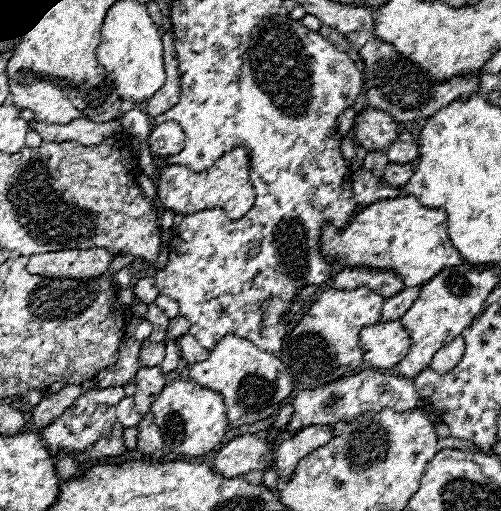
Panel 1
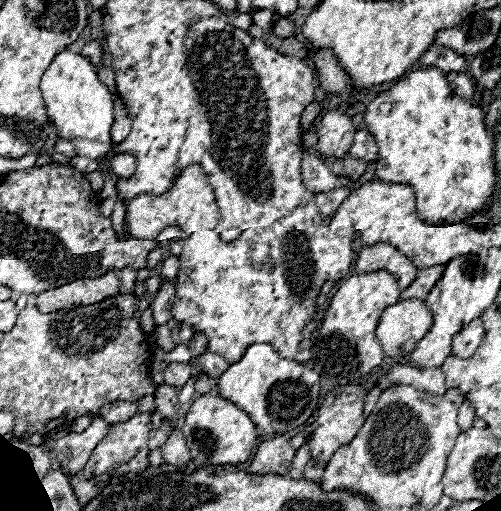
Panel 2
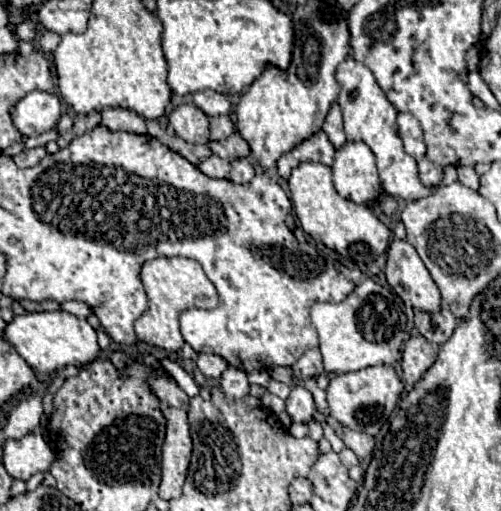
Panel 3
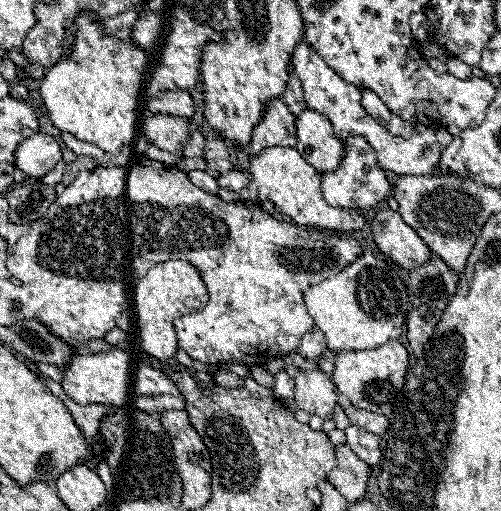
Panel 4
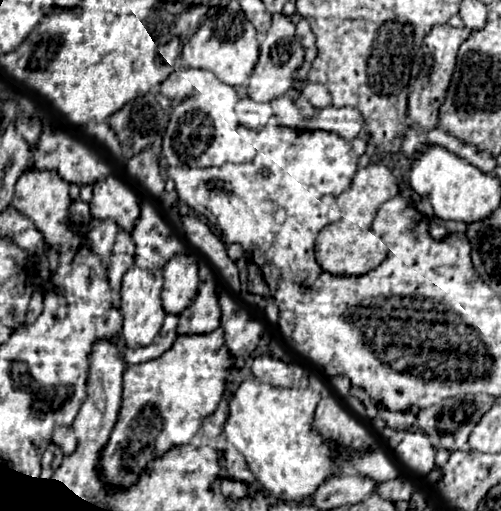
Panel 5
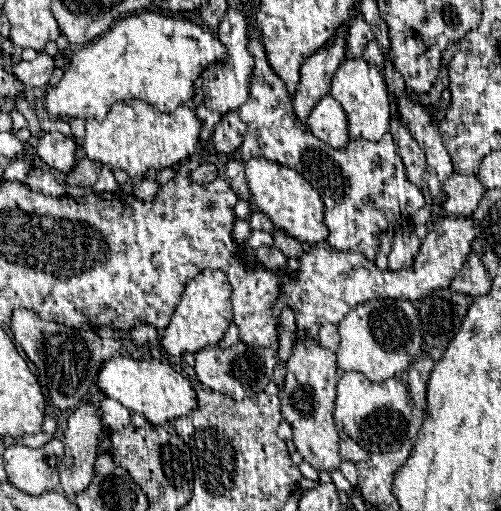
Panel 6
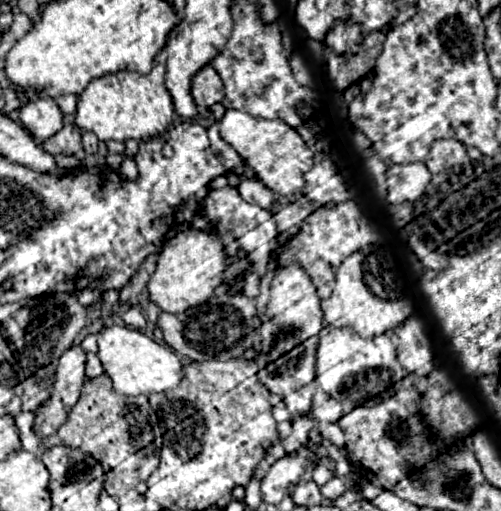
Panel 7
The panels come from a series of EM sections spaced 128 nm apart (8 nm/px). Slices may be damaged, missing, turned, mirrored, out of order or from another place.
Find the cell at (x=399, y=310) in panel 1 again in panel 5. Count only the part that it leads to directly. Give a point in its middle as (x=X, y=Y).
(x=164, y=340)

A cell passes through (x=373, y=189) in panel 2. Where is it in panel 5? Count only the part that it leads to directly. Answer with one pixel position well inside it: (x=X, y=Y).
(x=168, y=396)

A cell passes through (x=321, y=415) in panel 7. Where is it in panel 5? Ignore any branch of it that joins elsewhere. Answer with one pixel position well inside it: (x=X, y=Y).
(x=250, y=2)

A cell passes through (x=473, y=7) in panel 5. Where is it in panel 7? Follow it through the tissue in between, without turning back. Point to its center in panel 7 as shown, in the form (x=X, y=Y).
(x=132, y=503)

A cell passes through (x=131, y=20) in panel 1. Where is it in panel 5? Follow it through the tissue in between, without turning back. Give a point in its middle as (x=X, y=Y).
(x=459, y=191)

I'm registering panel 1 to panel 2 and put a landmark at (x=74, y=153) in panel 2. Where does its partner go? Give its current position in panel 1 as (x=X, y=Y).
(x=119, y=120)

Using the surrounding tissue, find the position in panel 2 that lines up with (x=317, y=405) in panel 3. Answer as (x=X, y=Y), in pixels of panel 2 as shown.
(x=186, y=388)

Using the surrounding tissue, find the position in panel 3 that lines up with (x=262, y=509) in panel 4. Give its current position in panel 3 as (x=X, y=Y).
(x=229, y=510)

